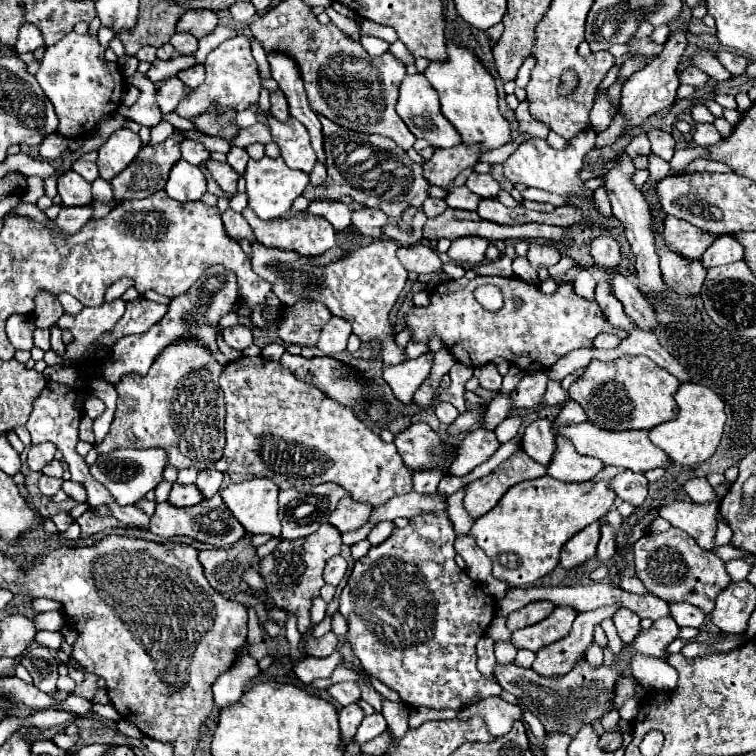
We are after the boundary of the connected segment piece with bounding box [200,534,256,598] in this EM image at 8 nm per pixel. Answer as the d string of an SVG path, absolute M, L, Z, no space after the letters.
M246 534L242 540L230 546L230 550L202 550L200 562L204 566L204 576L210 586L234 598L242 588L242 576L256 560L256 546L252 546L252 534Z

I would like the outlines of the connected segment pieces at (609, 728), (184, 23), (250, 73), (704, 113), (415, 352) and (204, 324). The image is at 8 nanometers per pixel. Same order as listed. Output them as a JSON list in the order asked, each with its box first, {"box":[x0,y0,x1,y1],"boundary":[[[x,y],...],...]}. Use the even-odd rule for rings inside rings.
[{"box":[601,711,620,732],"boundary":[[[612,711],[601,718],[601,724],[603,725],[605,732],[616,732],[616,723],[617,731],[619,731],[618,725],[619,720],[620,720],[619,712]]]},{"box":[176,8,218,38],"boundary":[[[198,8],[198,10],[188,10],[176,26],[176,32],[190,32],[196,38],[202,38],[210,34],[218,26],[218,16],[216,12],[208,8]]]},{"box":[174,36,260,118],"boundary":[[[236,36],[230,40],[224,40],[218,48],[214,48],[206,62],[206,80],[202,86],[194,88],[186,100],[182,100],[174,110],[182,118],[192,118],[210,106],[218,106],[218,110],[244,110],[250,104],[258,104],[260,96],[260,76],[258,76],[258,64],[250,52],[250,40],[246,36]]]},{"box":[692,104,714,122],"boundary":[[[698,104],[692,108],[692,118],[696,122],[714,122],[714,116],[710,114],[710,110],[704,104]]]},{"box":[406,340,428,360],"boundary":[[[410,340],[408,346],[406,346],[406,360],[414,360],[418,356],[422,356],[424,352],[428,352],[428,346],[416,342],[416,340]]]},{"box":[82,266,238,384],"boundary":[[[212,266],[206,270],[206,274],[196,280],[188,292],[184,292],[182,296],[172,298],[166,316],[160,320],[160,324],[154,324],[148,332],[142,334],[132,334],[132,336],[122,336],[118,338],[112,348],[108,352],[102,352],[98,356],[92,356],[86,364],[82,364],[82,376],[84,380],[94,380],[94,378],[102,378],[110,384],[118,384],[122,380],[122,376],[128,374],[138,374],[138,376],[146,376],[148,368],[154,364],[154,360],[158,358],[158,354],[168,348],[174,342],[182,342],[182,340],[196,340],[202,342],[206,346],[206,350],[210,352],[210,356],[220,364],[226,366],[228,358],[226,354],[218,348],[216,340],[220,336],[220,318],[230,314],[234,310],[238,302],[238,288],[236,288],[236,278],[220,266]]]}]

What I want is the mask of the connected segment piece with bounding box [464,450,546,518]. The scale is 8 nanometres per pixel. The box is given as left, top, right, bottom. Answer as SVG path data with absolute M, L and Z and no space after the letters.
M518 450L508 460L504 460L492 474L468 484L464 508L472 518L478 518L486 514L506 494L510 486L544 474L546 466L536 464L528 454Z

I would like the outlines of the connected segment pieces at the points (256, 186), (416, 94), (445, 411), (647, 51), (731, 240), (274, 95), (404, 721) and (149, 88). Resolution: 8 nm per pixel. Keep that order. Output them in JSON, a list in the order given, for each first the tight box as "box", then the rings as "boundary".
[{"box":[246,158,310,220],"boundary":[[[260,158],[250,160],[246,166],[246,194],[248,194],[248,206],[262,218],[272,220],[286,216],[290,212],[292,202],[304,192],[304,188],[310,184],[310,176],[300,170],[292,170],[284,164],[284,160],[278,158]]]},{"box":[396,74,462,148],"boundary":[[[422,74],[406,76],[402,80],[400,98],[398,98],[398,104],[396,104],[396,112],[402,116],[402,120],[406,122],[406,126],[410,128],[410,132],[416,138],[428,140],[434,148],[452,148],[452,146],[462,144],[460,132],[456,132],[456,128],[440,112],[440,102],[436,100],[436,92],[432,92],[432,88],[428,88],[428,80],[424,80]]]},{"box":[434,402,458,424],"boundary":[[[436,402],[434,410],[436,410],[436,416],[442,424],[452,424],[458,416],[458,410],[450,402]]]},{"box":[630,24,662,56],"boundary":[[[640,24],[638,32],[636,32],[634,38],[630,40],[630,44],[632,44],[632,54],[634,54],[634,56],[654,56],[654,54],[658,54],[658,52],[662,50],[658,44],[654,44],[654,42],[648,40],[648,36],[652,34],[652,30],[654,30],[654,28],[648,28],[648,24]]]},{"box":[702,234,744,268],"boundary":[[[728,234],[728,236],[716,238],[716,242],[704,252],[702,262],[706,268],[712,268],[712,266],[736,262],[740,258],[744,258],[744,246],[740,244],[740,240],[734,234]]]},{"box":[270,90,290,122],"boundary":[[[278,90],[278,92],[270,92],[270,102],[272,102],[272,108],[270,108],[270,114],[280,120],[280,122],[288,122],[290,120],[290,112],[288,112],[288,102],[284,100],[284,94]]]},{"box":[382,700,410,741],"boundary":[[[386,700],[384,708],[382,708],[382,716],[386,718],[388,728],[390,728],[390,732],[392,732],[397,741],[402,738],[402,734],[408,732],[410,710],[402,702],[390,702],[390,700]]]},{"box":[122,72,162,126],"boundary":[[[136,72],[128,84],[136,86],[140,90],[140,96],[138,96],[138,102],[132,106],[132,108],[126,108],[122,114],[128,116],[130,120],[138,122],[140,126],[156,126],[162,118],[160,118],[160,108],[158,108],[158,102],[156,102],[156,96],[158,96],[158,88],[156,84],[146,76],[146,74],[140,74]]]}]

